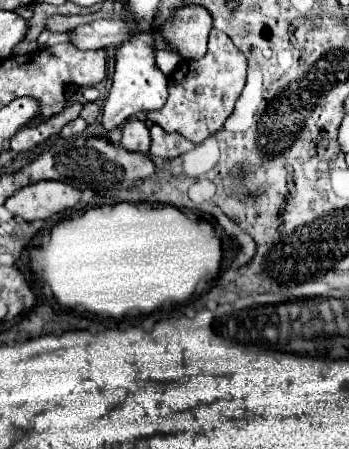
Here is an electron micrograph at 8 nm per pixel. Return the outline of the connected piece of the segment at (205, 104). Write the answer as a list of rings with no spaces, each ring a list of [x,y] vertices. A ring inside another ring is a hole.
[[[217,28],[209,34],[209,48],[201,60],[181,62],[169,76],[169,98],[157,112],[149,112],[147,118],[159,124],[167,132],[179,132],[193,144],[201,144],[207,136],[217,134],[225,120],[233,114],[233,106],[243,92],[247,76],[247,58],[237,50],[231,38]]]

